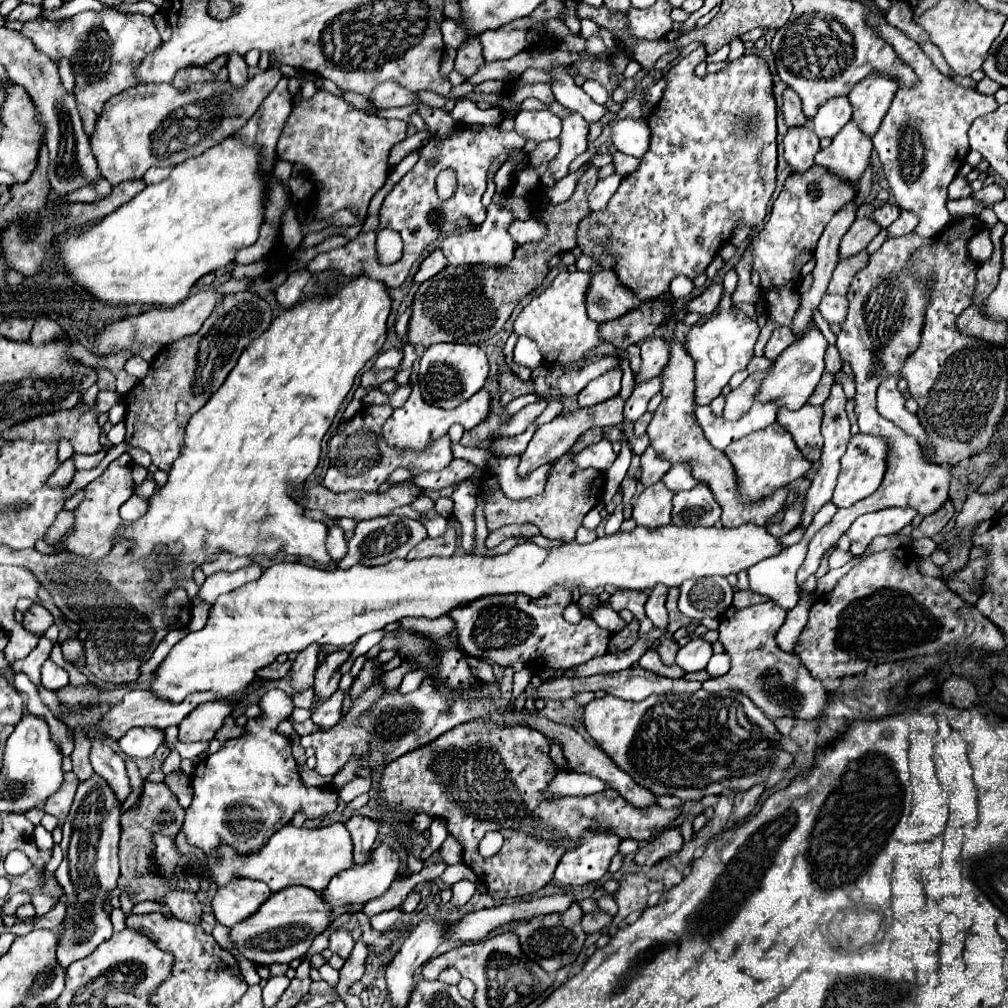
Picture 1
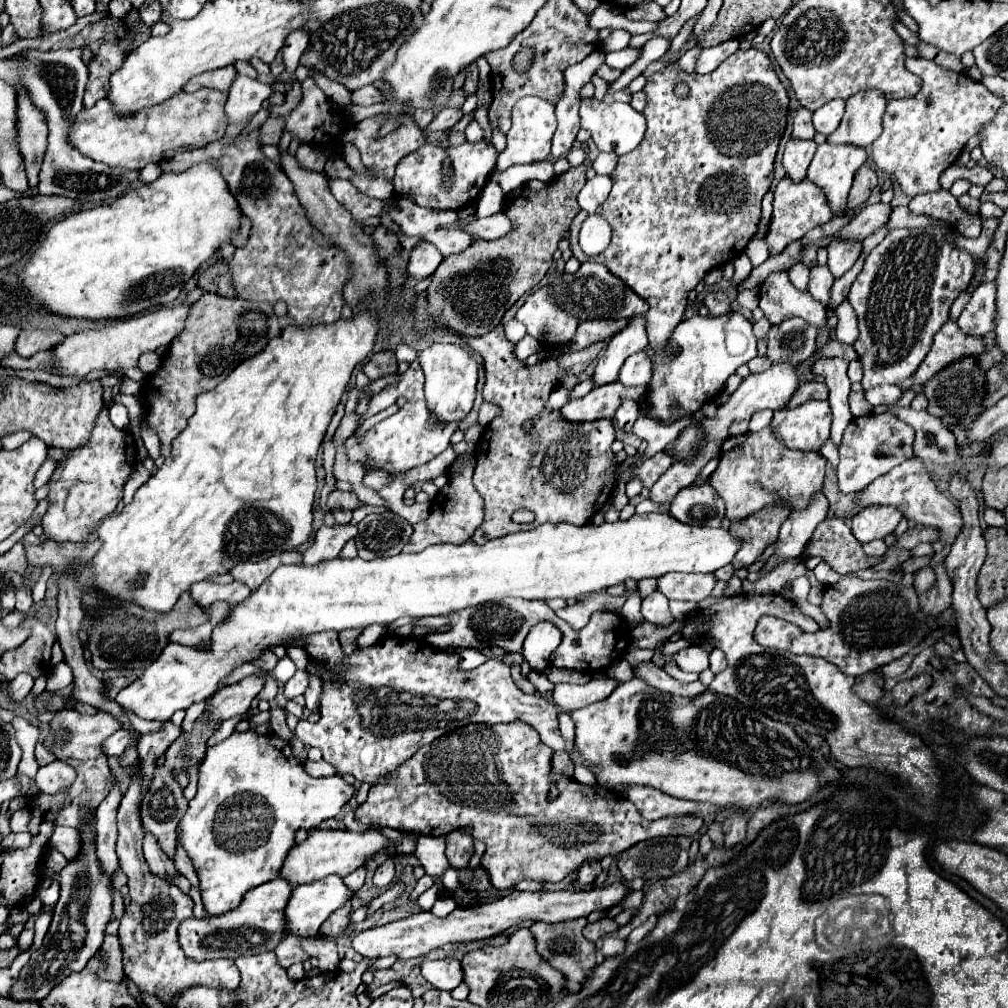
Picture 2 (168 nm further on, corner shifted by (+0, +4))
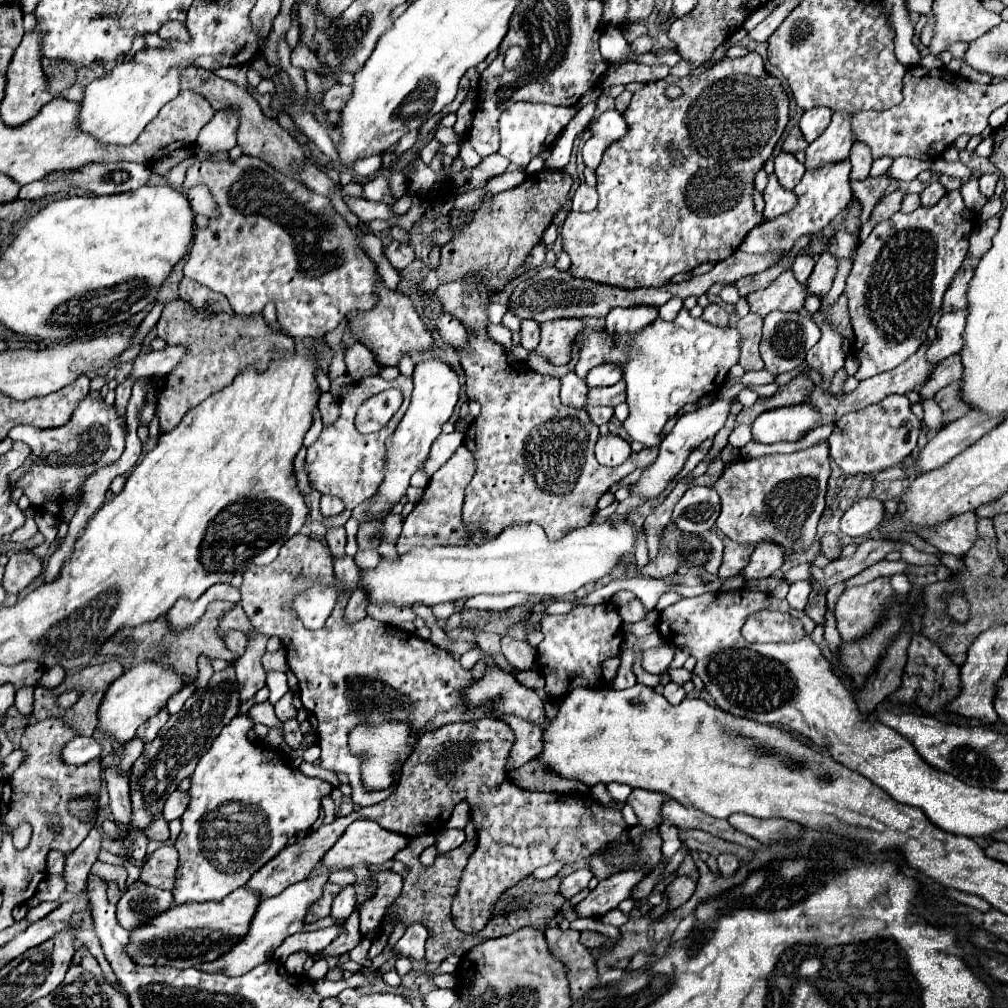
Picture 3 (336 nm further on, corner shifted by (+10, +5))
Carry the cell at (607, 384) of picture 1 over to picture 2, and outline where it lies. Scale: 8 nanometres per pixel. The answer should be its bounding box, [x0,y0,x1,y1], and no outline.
[593,317,647,387]

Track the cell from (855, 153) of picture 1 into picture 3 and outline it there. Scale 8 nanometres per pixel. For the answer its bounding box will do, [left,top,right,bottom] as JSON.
[739,160,851,254]

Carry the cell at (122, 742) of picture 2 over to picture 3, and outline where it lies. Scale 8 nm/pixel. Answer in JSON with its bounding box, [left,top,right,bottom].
[61,736,101,764]

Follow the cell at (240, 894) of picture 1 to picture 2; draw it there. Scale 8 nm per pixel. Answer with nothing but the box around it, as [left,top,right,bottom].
[177,731,353,915]

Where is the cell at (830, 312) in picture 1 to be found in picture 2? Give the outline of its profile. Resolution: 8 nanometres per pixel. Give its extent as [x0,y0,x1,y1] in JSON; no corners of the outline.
[809,265,833,305]

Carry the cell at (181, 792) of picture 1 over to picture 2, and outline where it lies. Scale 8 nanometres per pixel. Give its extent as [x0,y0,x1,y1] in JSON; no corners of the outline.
[181,701,205,735]

